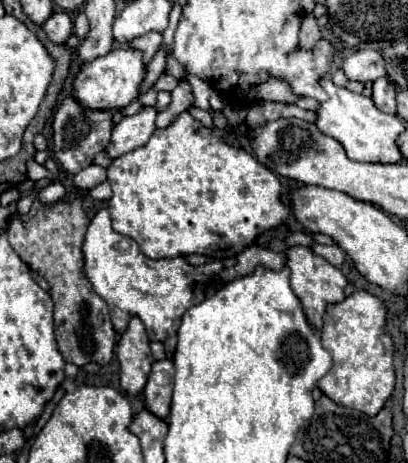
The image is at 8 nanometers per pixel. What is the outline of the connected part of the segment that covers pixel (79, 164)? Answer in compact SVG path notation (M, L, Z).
M66 96L54 114L54 160L68 172L78 174L86 166L92 164L94 156L102 150L106 150L110 142L110 134L114 128L112 122L112 110L88 110L84 108L74 96Z

